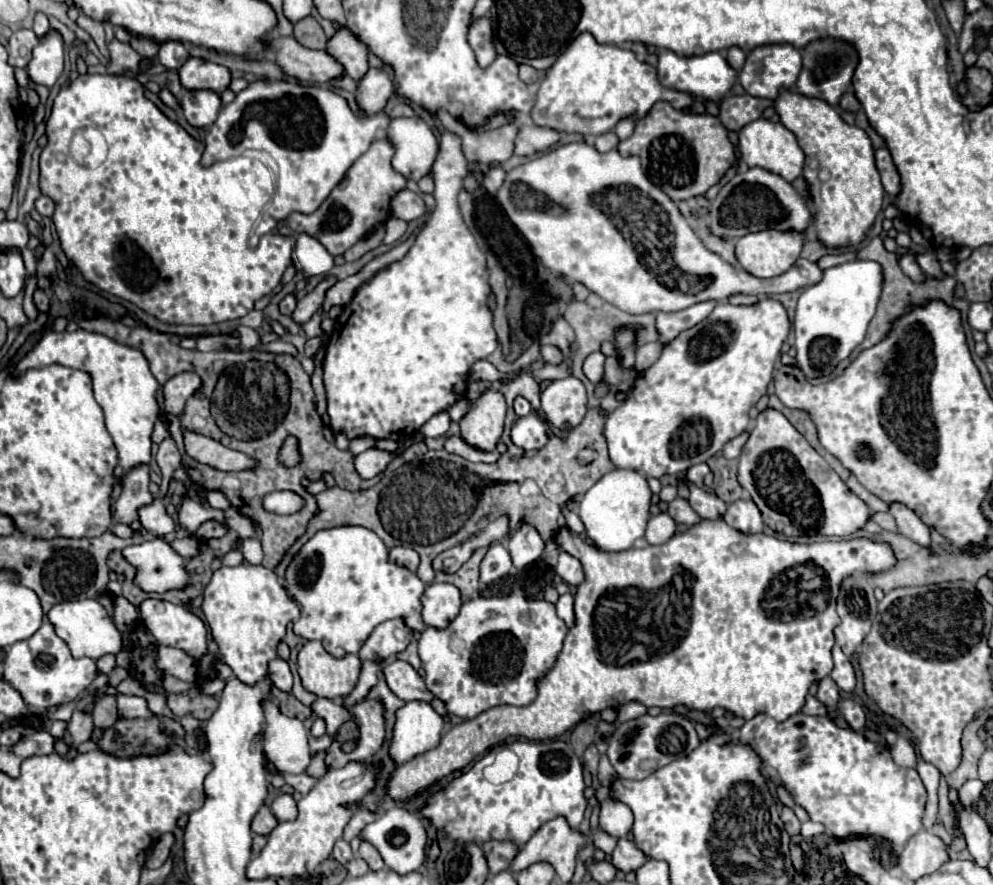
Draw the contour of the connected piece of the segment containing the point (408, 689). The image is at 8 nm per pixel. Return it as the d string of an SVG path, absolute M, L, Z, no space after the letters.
M392 660L384 664L382 674L384 674L388 688L404 702L410 702L410 700L430 702L434 698L428 692L424 680L418 676L418 672L404 660Z

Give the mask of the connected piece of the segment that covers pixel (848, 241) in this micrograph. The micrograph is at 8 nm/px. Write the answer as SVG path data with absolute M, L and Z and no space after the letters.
M782 90L776 100L780 122L794 132L806 154L802 176L810 184L814 200L814 228L826 246L858 246L870 232L880 212L884 186L874 164L874 148L866 132L846 124L838 110L818 98L806 98L794 90Z

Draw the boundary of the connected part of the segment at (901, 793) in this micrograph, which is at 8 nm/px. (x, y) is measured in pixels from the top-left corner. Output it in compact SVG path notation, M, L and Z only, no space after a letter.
M798 712L786 722L776 722L766 714L758 714L740 728L740 742L748 744L760 756L762 776L784 786L792 800L810 814L810 820L824 824L836 838L880 836L892 844L906 844L922 830L926 788L918 772L898 766L886 748L864 740L862 734L850 728L844 730L836 726L828 716L806 716Z

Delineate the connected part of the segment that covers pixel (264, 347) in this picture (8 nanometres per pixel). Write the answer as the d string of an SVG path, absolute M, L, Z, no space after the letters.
M276 340L276 342L270 342L270 344L260 344L259 351L290 354L290 356L298 358L298 350L290 342L284 342L284 340Z

